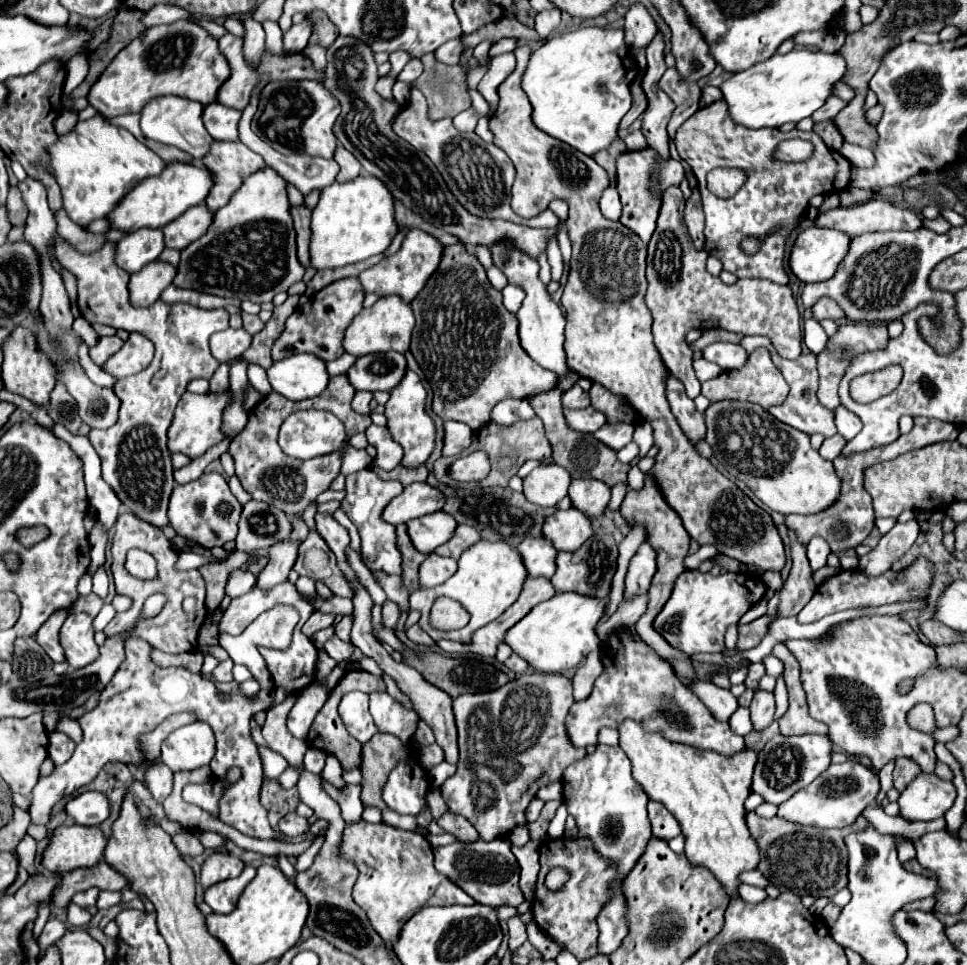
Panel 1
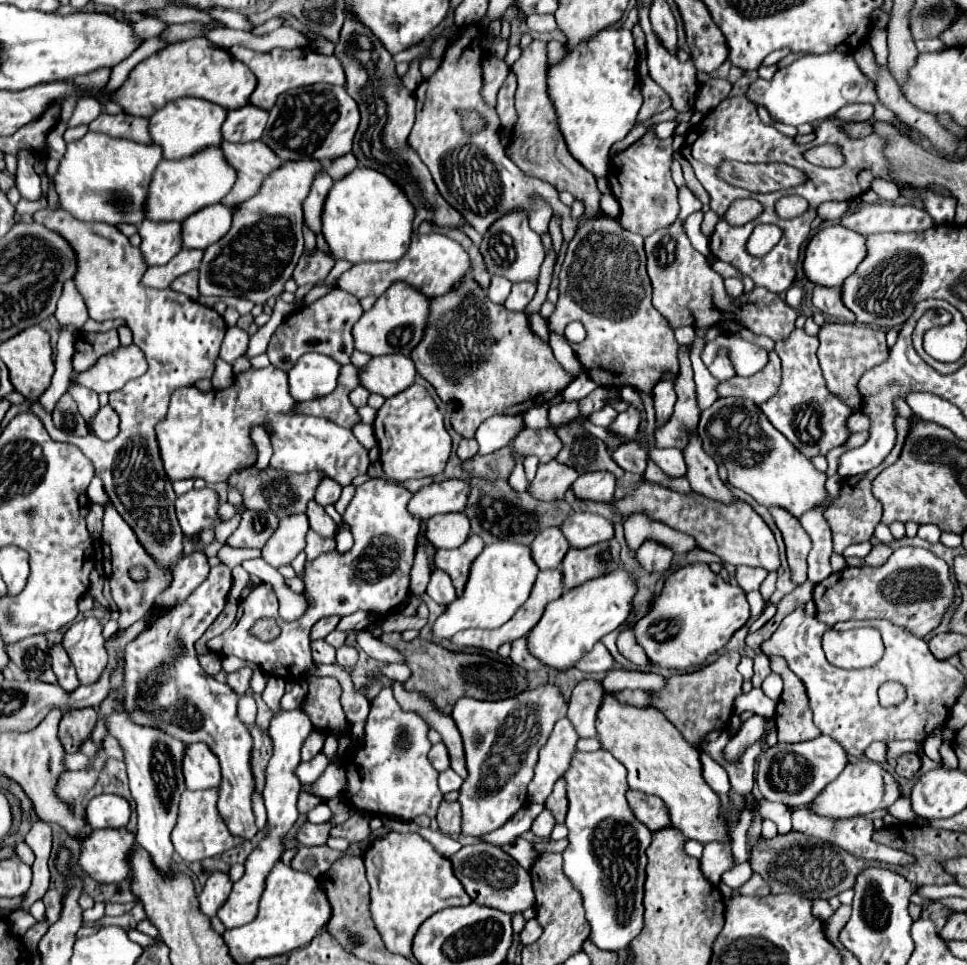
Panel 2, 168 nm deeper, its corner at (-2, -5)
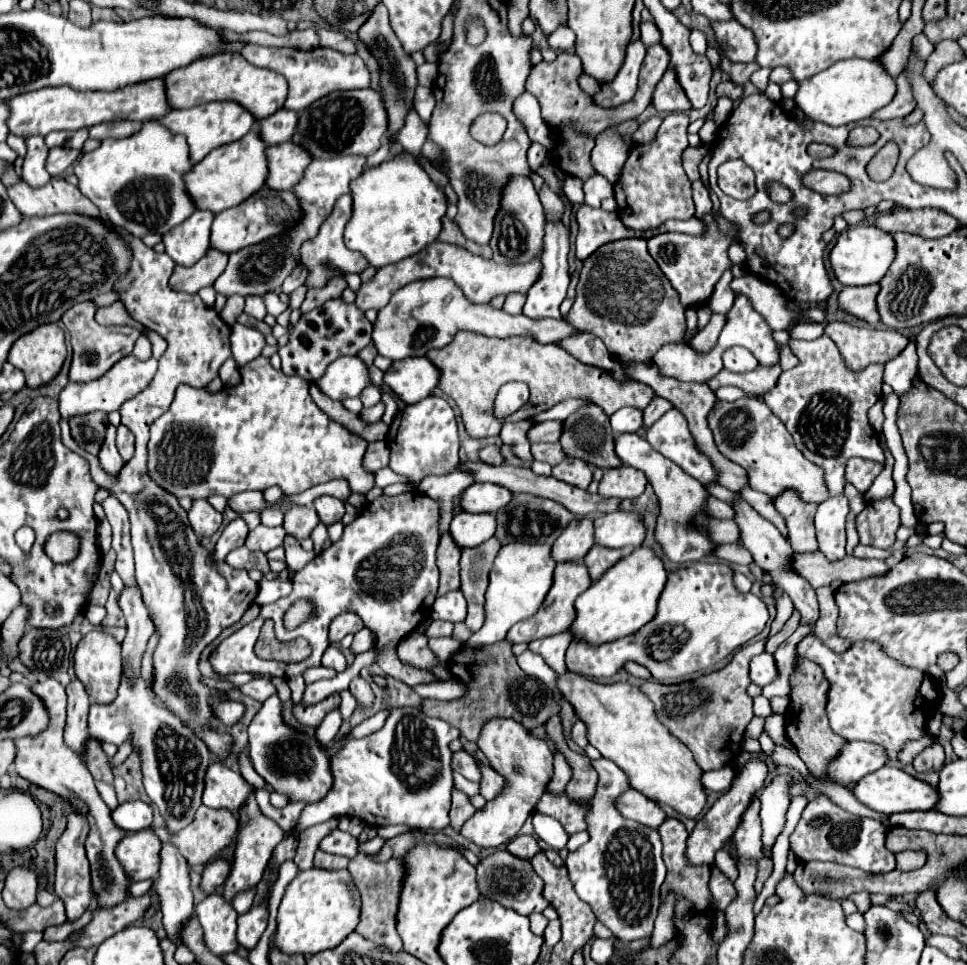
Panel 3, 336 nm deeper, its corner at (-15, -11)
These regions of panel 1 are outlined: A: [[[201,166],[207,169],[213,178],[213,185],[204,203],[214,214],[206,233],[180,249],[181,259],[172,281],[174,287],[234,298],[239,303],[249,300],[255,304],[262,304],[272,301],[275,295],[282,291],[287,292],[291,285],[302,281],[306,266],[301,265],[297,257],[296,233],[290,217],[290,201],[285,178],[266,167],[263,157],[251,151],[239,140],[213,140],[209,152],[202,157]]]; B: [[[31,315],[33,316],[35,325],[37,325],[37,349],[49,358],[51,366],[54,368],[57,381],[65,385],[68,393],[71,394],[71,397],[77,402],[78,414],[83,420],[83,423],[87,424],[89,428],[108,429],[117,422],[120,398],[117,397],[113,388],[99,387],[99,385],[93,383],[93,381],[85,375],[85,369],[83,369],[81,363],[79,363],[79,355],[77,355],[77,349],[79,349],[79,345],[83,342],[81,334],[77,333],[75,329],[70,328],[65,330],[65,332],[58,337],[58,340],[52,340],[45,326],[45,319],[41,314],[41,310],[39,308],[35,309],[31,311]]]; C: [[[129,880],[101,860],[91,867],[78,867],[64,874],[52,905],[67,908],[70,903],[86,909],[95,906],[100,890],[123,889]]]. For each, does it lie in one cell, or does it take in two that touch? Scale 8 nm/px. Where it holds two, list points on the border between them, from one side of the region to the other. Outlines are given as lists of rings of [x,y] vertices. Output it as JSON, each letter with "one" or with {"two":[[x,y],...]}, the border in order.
{"A":{"two":[[265,166],[249,174],[230,195],[226,203],[214,212]]},"B":"one","C":{"two":[[100,889],[96,886],[81,889],[70,897],[70,902]]}}

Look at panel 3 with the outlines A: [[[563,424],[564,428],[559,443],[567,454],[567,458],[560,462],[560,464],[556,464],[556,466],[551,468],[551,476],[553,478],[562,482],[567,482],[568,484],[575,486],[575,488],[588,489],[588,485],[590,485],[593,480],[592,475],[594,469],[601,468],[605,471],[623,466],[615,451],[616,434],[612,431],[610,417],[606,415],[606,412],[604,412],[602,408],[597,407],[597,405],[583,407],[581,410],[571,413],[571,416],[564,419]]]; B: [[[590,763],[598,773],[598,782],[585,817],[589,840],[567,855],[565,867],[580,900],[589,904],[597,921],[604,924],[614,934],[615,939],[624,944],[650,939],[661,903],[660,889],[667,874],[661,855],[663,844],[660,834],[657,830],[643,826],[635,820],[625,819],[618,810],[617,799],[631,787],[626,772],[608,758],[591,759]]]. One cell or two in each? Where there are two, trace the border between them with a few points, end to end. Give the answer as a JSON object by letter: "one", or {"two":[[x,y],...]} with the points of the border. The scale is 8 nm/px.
{"A":{"two":[[567,457],[579,457],[593,469]]},"B":"one"}

